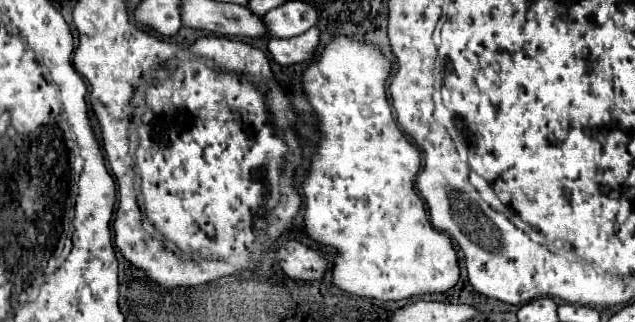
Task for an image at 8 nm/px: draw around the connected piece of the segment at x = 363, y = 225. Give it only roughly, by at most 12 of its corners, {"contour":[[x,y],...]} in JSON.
{"contour":[[331,40],[305,230],[367,298],[445,292],[449,236],[377,46]]}

